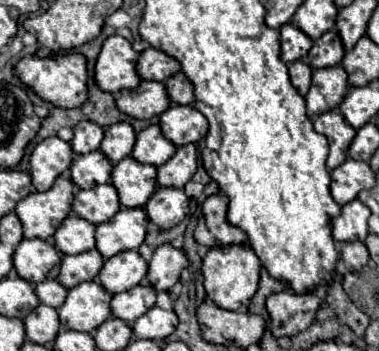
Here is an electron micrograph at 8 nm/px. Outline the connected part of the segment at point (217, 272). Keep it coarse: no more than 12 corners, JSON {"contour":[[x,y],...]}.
{"contour":[[215,246],[203,258],[207,296],[249,306],[261,260],[251,246]]}

